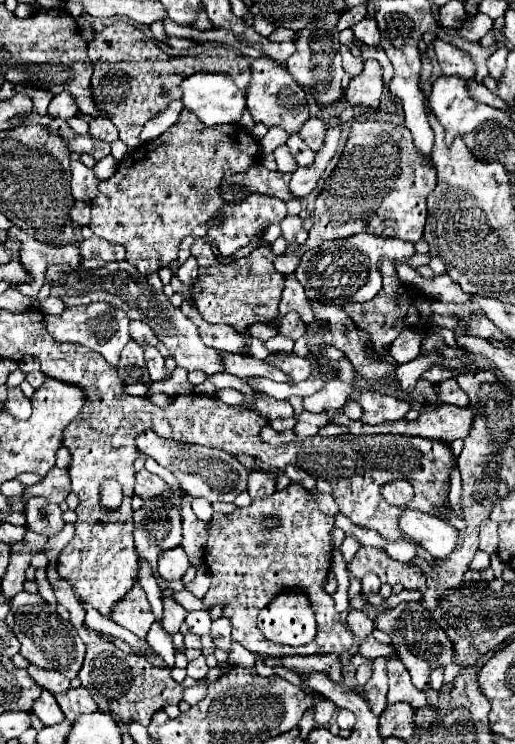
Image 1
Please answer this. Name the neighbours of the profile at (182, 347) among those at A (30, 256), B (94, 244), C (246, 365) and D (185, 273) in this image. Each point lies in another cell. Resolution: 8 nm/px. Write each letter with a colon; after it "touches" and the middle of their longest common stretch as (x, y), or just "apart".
A: touches (58, 264)
B: touches (103, 265)
C: touches (221, 361)
D: apart

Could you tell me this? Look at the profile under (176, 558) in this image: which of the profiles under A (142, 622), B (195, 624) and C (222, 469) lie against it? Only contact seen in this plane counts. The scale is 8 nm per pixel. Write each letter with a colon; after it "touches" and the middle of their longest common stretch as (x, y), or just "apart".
A: apart
B: apart
C: apart

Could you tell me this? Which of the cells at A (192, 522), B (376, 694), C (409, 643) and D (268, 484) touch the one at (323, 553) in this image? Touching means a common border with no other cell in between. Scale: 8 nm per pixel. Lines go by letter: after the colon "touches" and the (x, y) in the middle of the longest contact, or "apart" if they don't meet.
A: touches (206, 541)
B: apart
C: apart
D: touches (264, 496)

